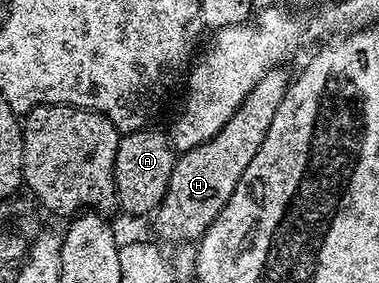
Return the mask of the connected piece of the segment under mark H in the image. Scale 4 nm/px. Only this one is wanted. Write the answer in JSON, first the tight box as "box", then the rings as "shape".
{"box":[154,66,290,241],"shape":[[[277,66],[260,79],[258,86],[254,86],[254,90],[246,94],[242,106],[234,110],[234,116],[230,118],[230,122],[226,122],[226,126],[222,126],[222,130],[218,130],[214,138],[177,155],[176,165],[172,167],[170,174],[170,186],[162,198],[160,207],[154,213],[156,232],[162,239],[199,241],[206,229],[216,221],[218,214],[226,206],[226,202],[230,202],[230,194],[234,194],[246,166],[250,166],[254,154],[258,154],[258,146],[266,142],[266,130],[270,130],[270,122],[274,122],[274,114],[278,106],[282,106],[282,98],[290,83],[290,76],[287,76],[284,70],[283,67]]]}

